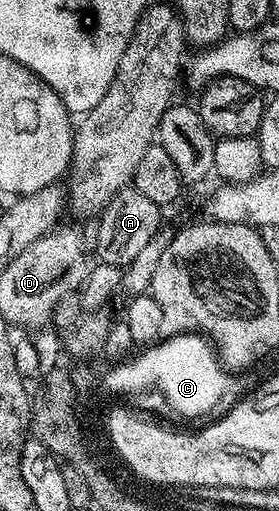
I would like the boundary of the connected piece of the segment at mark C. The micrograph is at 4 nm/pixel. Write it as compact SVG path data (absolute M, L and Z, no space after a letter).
M176 334L164 338L152 346L144 348L135 359L120 362L110 373L107 380L108 392L119 397L127 397L139 401L145 409L163 409L167 407L171 412L189 419L203 417L217 408L225 399L226 406L232 406L244 394L243 383L236 374L228 373L215 356L210 342L199 334Z

